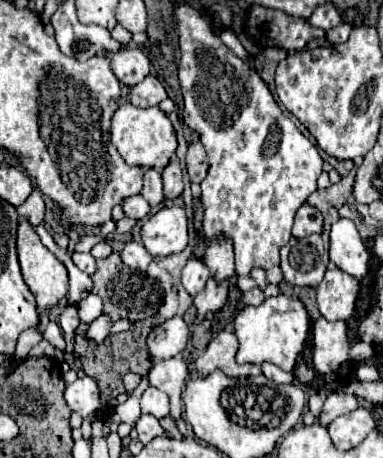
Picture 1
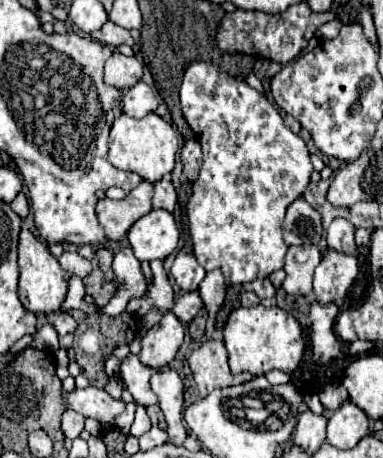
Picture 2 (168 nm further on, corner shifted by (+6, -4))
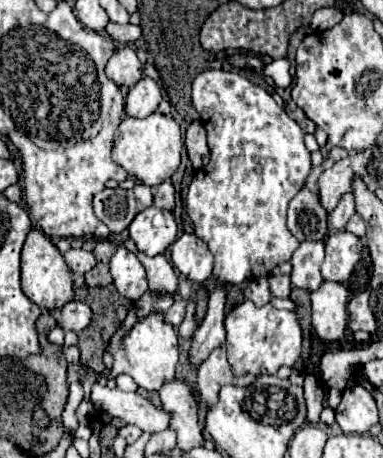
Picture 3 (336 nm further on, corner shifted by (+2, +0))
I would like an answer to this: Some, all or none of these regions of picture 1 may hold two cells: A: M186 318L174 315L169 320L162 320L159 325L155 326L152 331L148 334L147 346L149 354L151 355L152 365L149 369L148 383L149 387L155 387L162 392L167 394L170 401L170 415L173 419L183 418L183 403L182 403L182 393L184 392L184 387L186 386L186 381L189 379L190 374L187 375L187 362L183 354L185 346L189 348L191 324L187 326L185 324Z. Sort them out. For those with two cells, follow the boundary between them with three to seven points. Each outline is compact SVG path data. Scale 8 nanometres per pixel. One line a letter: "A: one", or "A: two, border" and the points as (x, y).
A: two, border (182, 354), (173, 355), (152, 363)

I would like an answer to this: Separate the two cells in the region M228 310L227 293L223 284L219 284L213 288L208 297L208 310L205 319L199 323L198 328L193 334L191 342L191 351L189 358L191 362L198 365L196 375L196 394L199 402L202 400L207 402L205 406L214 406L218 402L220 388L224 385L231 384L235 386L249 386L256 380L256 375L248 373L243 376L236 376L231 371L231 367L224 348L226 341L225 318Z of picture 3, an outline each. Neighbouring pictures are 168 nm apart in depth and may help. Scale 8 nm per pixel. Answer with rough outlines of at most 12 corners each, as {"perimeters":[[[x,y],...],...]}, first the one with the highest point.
{"perimeters":[[[226,288],[210,292],[193,334],[191,362],[202,364],[226,341]],[[224,345],[198,365],[196,394],[205,406],[218,402],[220,388],[249,386],[256,375],[236,376]]]}

